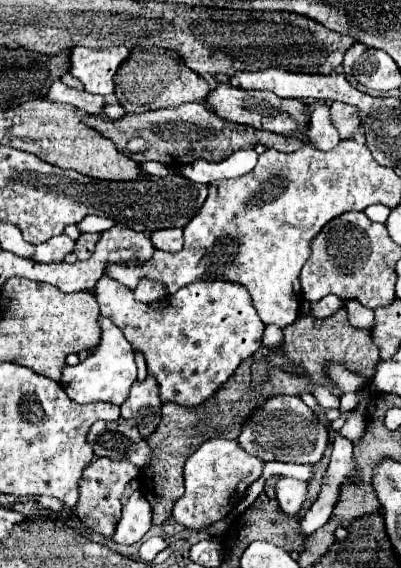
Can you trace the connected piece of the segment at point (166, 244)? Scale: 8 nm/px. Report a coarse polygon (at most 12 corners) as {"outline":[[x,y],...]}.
{"outline":[[160,229],[150,233],[156,249],[178,253],[182,229]]}

